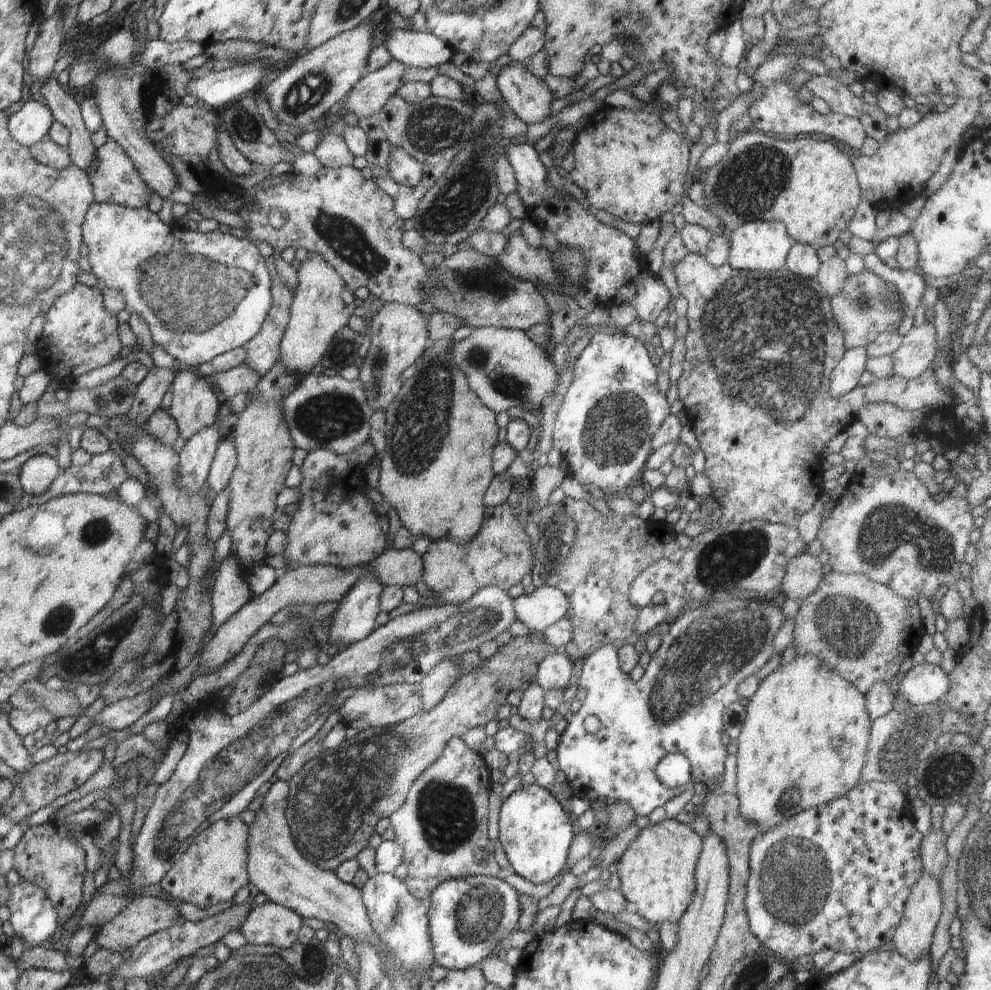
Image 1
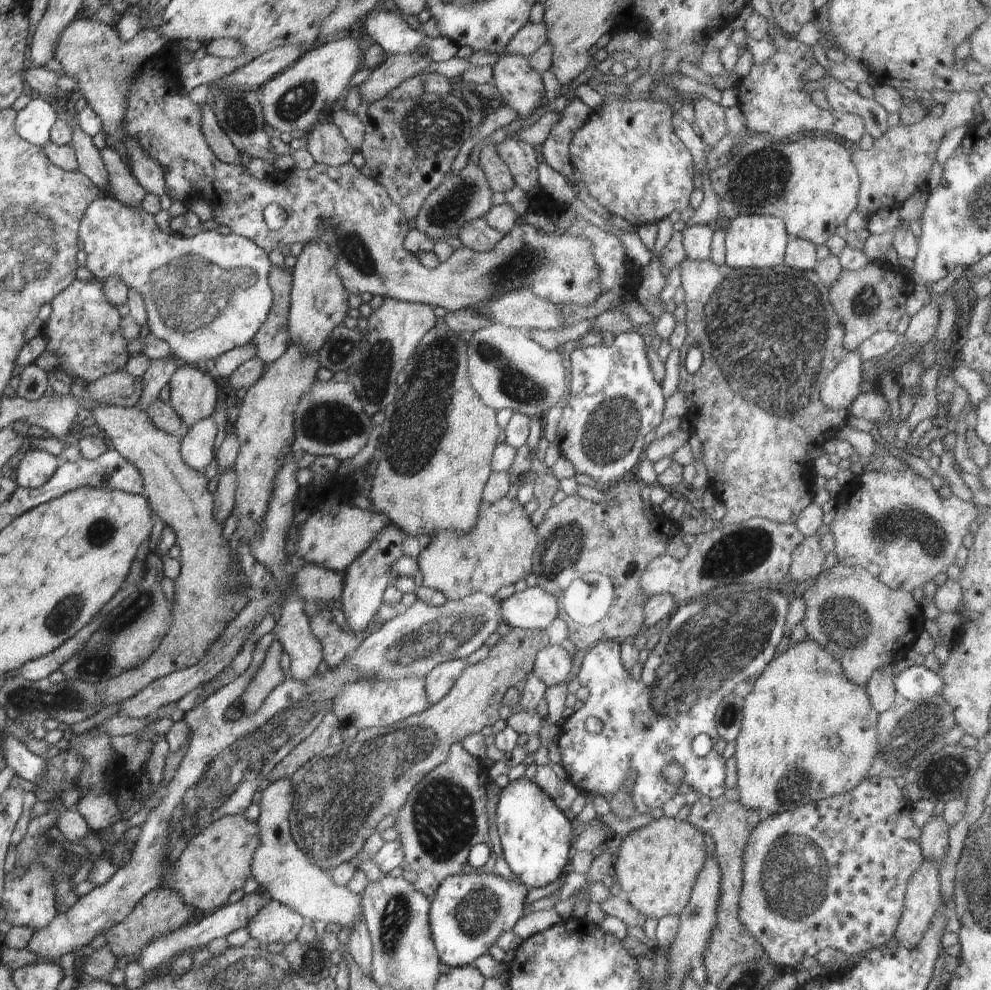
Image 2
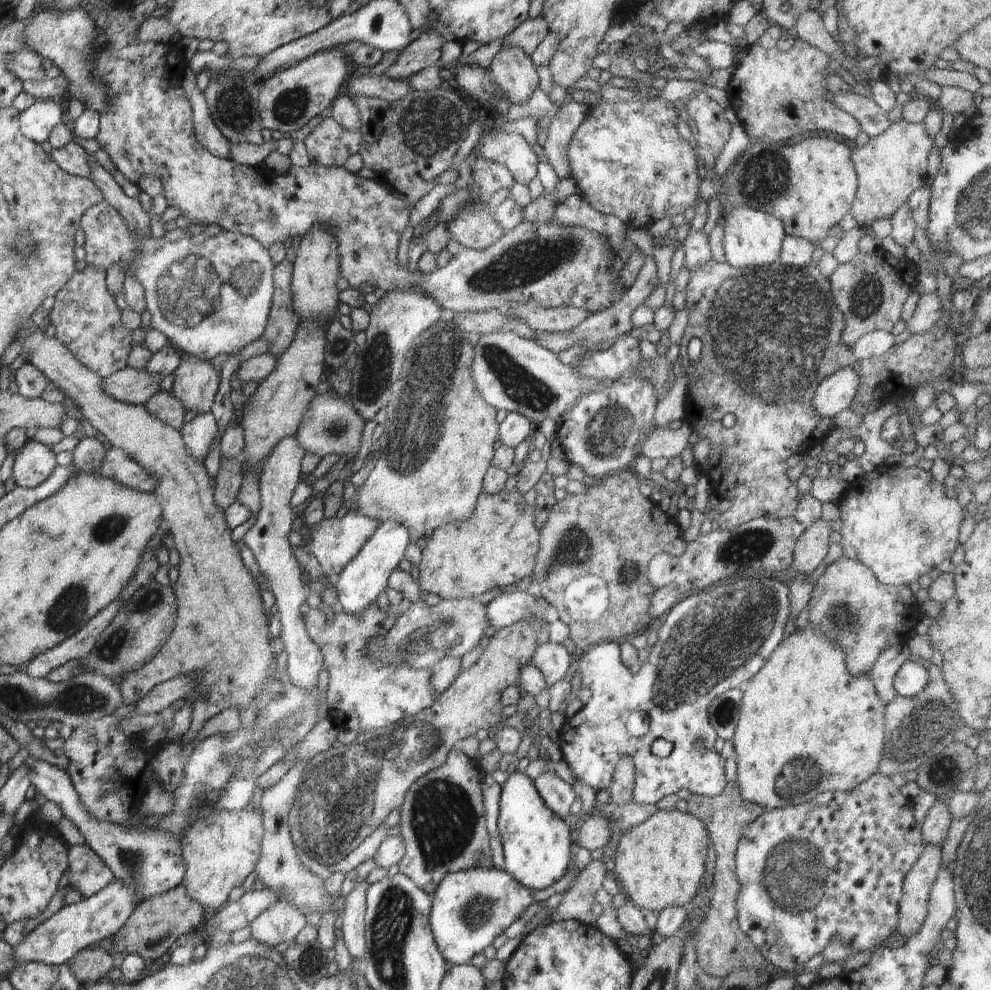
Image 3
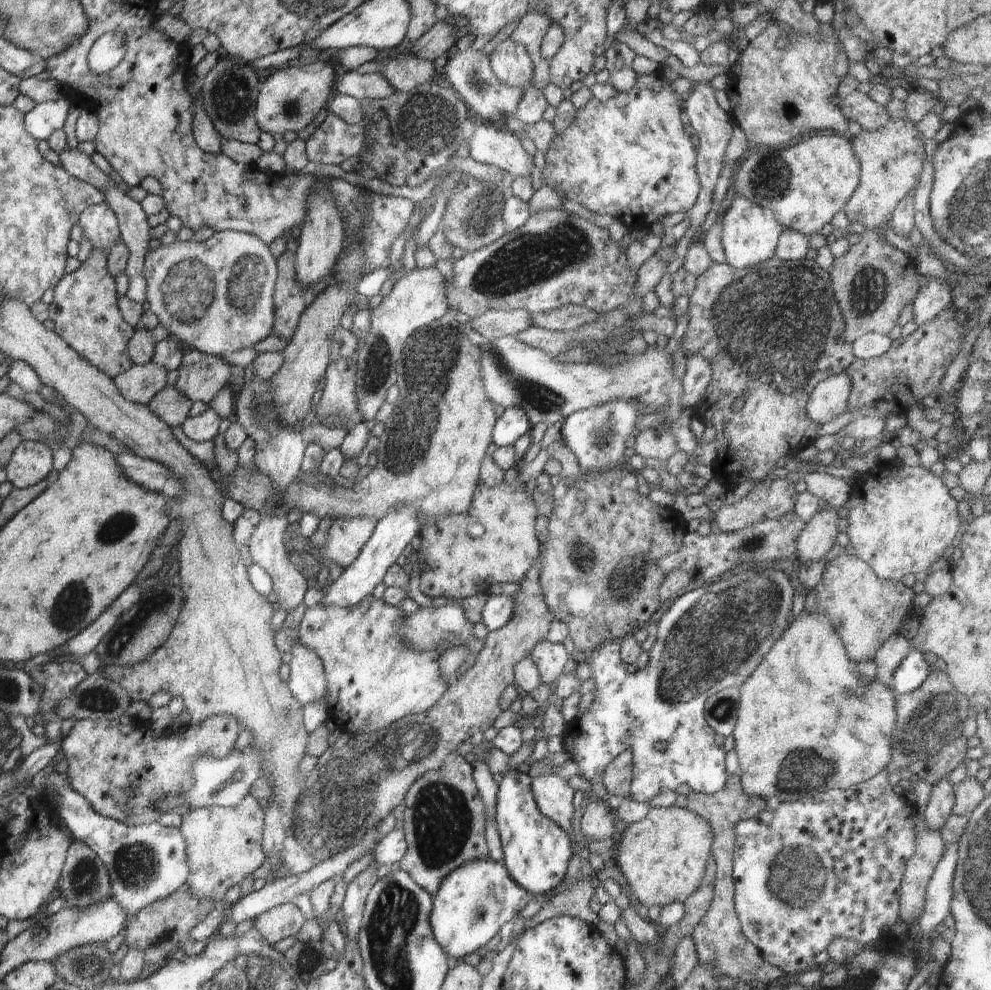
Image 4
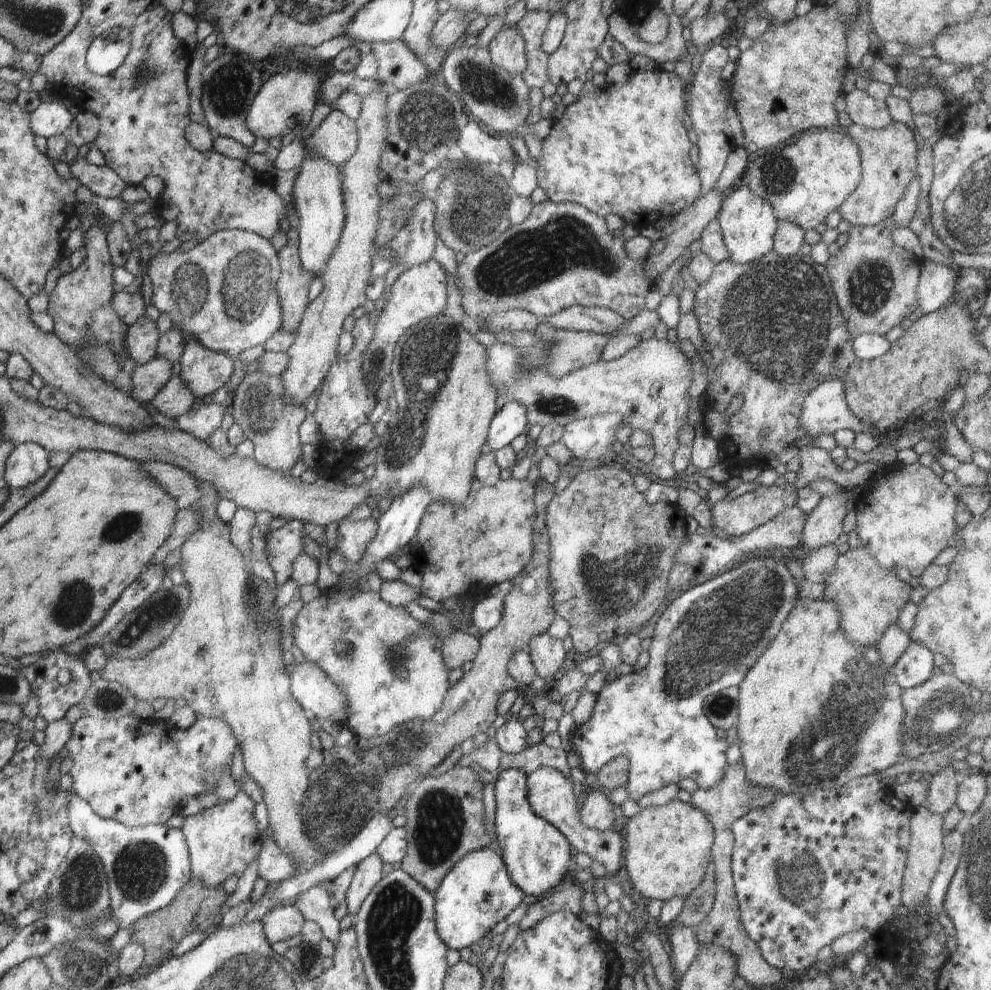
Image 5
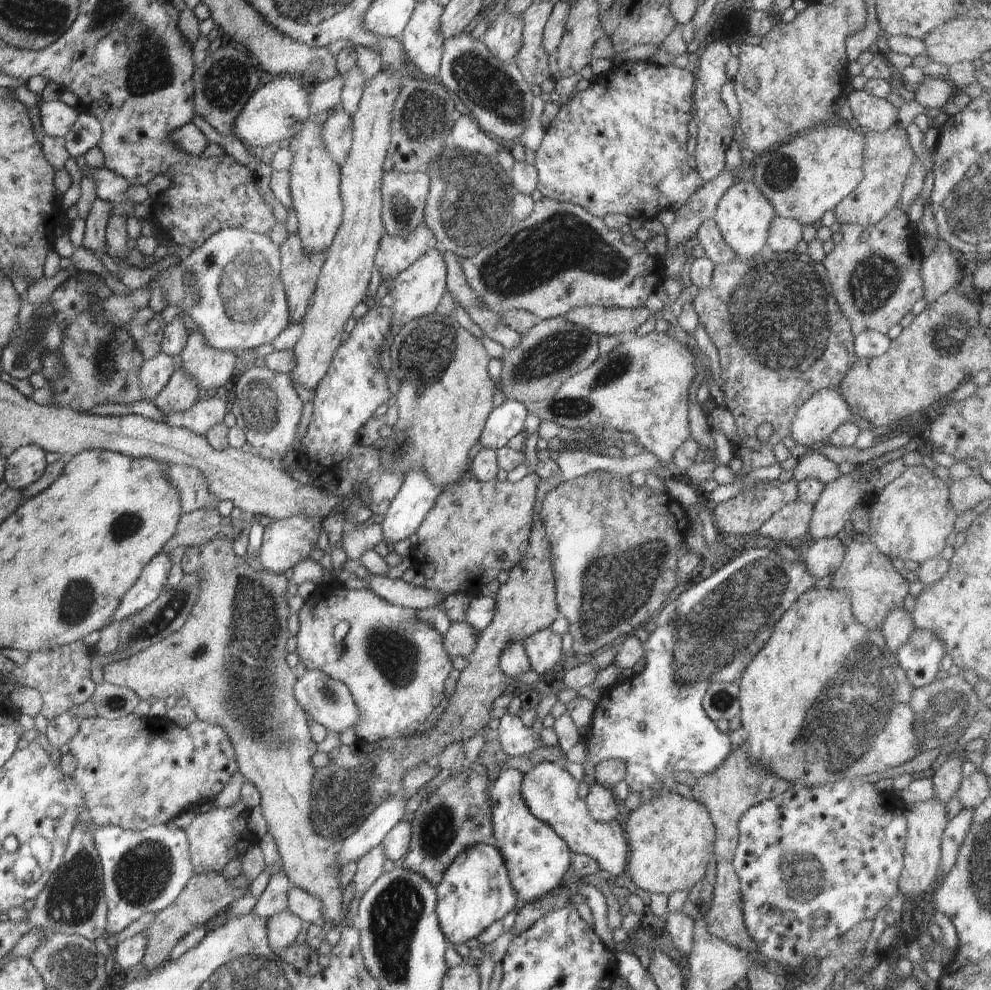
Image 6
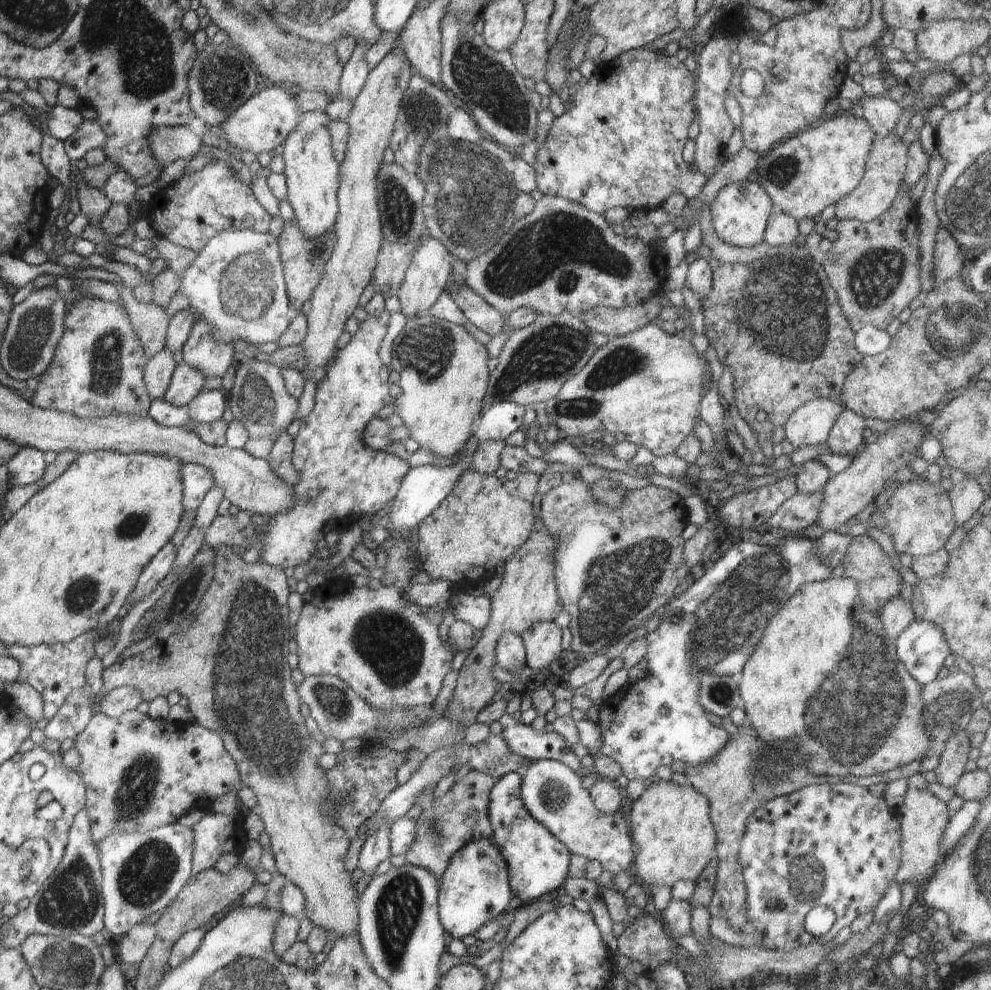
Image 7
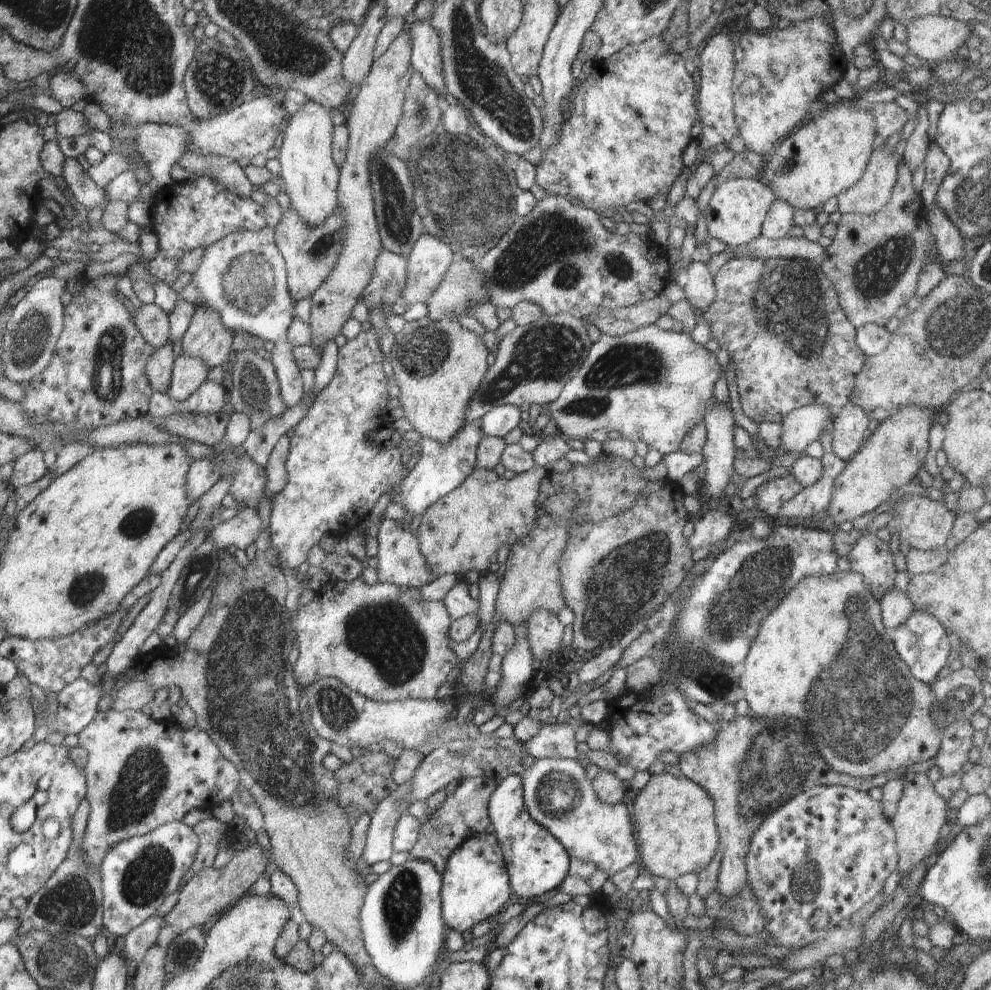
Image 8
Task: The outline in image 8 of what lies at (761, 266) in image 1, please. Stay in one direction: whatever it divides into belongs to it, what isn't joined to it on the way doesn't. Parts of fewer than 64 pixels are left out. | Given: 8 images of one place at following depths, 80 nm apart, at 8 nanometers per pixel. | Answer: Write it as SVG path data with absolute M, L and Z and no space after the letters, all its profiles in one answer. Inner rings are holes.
M761 177L726 180L715 188L708 210L701 216L701 229L709 238L717 238L728 247L749 244L761 235L764 220L775 200L774 190L770 190Z

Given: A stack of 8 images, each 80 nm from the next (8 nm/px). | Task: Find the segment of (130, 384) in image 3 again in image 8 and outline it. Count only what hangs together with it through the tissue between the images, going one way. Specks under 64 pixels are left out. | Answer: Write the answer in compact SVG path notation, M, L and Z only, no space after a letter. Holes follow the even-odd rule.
M170 343L158 348L150 356L146 362L145 374L153 392L168 393L174 362L174 352Z

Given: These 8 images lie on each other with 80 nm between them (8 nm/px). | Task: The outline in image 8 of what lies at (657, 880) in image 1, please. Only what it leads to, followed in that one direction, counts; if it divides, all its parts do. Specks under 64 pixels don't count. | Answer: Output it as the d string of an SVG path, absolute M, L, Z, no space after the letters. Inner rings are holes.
M668 772L657 776L652 775L650 781L646 784L646 787L638 794L638 796L636 796L636 800L634 800L633 818L635 822L635 837L637 838L637 847L639 848L639 865L641 868L647 870L652 878L660 877L672 881L686 874L698 874L708 866L712 861L712 858L714 858L714 854L719 850L718 832L714 822L714 803L710 799L710 796L708 796L698 784L694 784L692 780L688 780L686 776L673 776Z

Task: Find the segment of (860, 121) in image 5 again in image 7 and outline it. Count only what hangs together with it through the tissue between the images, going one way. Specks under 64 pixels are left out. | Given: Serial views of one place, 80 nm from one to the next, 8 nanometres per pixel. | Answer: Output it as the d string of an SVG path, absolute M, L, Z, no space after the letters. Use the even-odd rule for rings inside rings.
M865 94L854 103L859 115L868 122L875 135L880 137L887 137L893 133L903 113L898 103L886 96L871 97Z

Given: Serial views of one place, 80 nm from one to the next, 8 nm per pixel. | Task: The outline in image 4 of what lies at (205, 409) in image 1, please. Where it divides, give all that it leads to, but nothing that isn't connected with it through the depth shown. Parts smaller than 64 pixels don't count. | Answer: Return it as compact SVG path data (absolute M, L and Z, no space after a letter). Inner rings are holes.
M184 349L175 388L192 406L207 407L227 382L230 365L221 358Z

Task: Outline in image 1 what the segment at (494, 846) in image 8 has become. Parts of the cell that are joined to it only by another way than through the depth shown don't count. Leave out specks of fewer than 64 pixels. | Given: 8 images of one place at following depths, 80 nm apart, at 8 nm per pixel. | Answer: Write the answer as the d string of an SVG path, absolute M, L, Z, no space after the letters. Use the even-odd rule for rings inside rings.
M487 875L446 880L436 886L428 903L428 934L435 965L448 970L467 970L478 967L491 957L492 953L500 949L502 940L519 928L521 906L518 899L519 893L510 884Z

